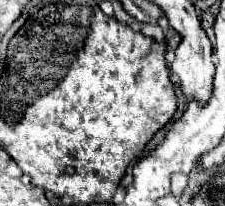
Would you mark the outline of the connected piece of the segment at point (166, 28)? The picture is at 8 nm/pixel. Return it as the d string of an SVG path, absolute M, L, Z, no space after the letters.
M162 16L160 20L158 20L158 24L160 24L160 28L162 28L162 32L164 32L164 38L166 38L166 42L168 42L168 46L170 48L176 48L178 44L180 44L180 36L178 36L178 32L176 30L172 30L170 28L170 24L168 24L168 20Z

